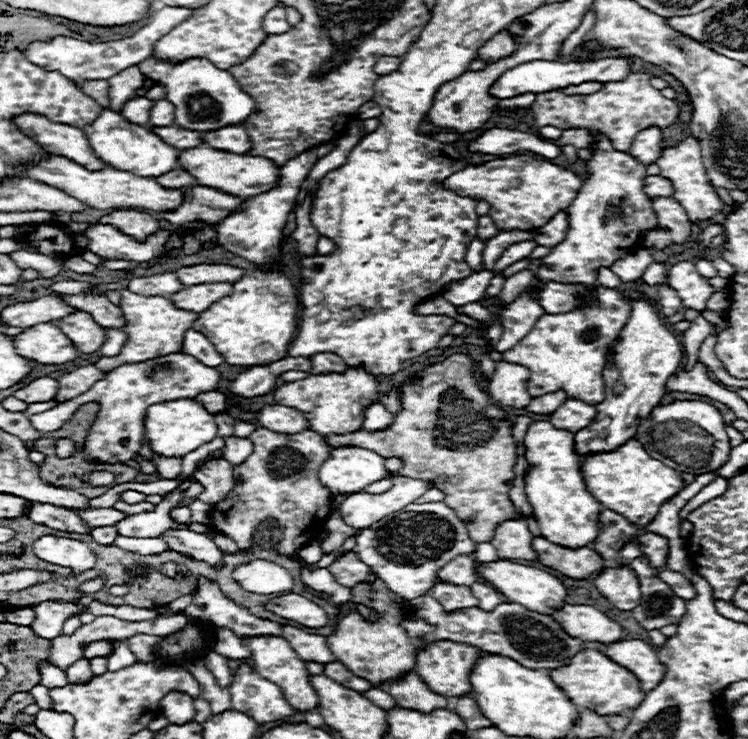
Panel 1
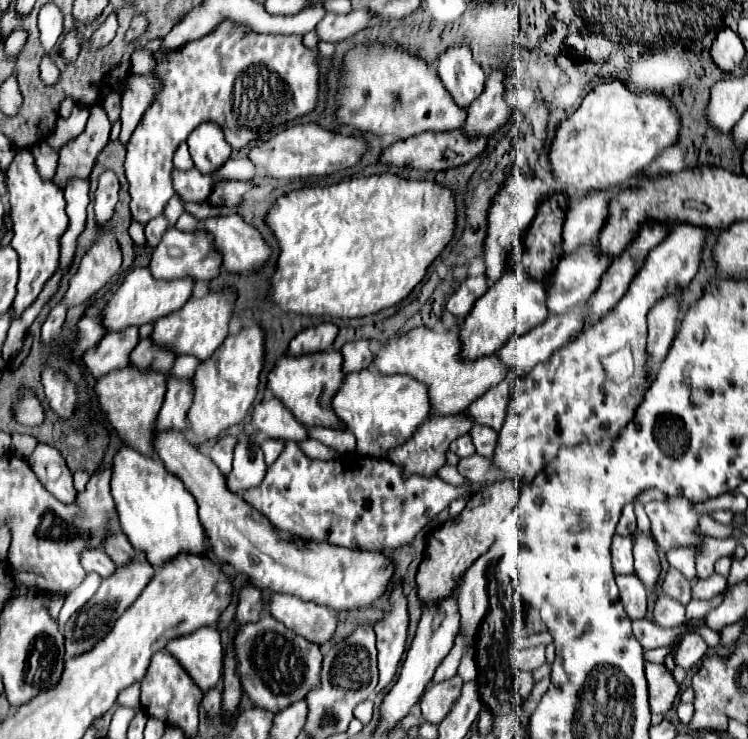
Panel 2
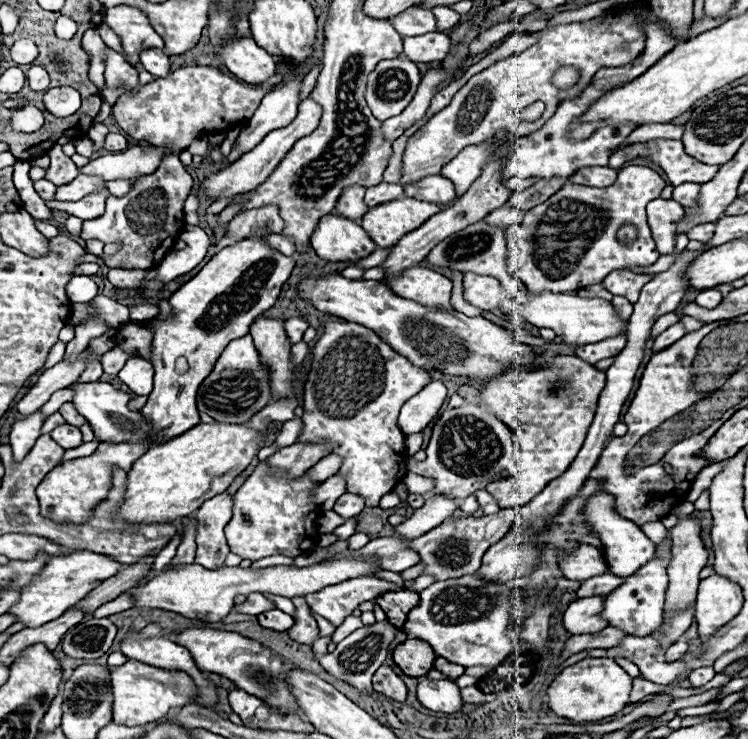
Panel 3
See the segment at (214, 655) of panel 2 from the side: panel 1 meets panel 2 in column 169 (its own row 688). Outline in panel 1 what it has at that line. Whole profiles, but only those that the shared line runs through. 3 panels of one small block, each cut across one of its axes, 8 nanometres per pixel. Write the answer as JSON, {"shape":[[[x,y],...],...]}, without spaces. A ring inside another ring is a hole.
{"shape":[[[618,640],[612,644],[588,642],[588,648],[602,648],[610,660],[618,660],[618,664],[630,668],[630,672],[638,676],[644,692],[650,692],[666,672],[654,648],[642,640]]]}

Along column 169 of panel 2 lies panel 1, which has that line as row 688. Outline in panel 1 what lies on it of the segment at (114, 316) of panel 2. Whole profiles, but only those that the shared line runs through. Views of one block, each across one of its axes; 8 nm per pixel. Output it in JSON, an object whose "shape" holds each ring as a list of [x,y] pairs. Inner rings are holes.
{"shape":[[[256,636],[256,638],[244,638],[242,640],[244,646],[248,646],[248,650],[252,652],[252,660],[254,660],[254,668],[260,676],[266,676],[266,680],[274,680],[274,684],[278,684],[284,692],[284,698],[300,712],[310,712],[316,710],[320,700],[318,694],[314,692],[314,688],[310,686],[308,680],[308,668],[306,662],[302,662],[296,652],[290,648],[290,644],[280,638],[280,636]]]}

